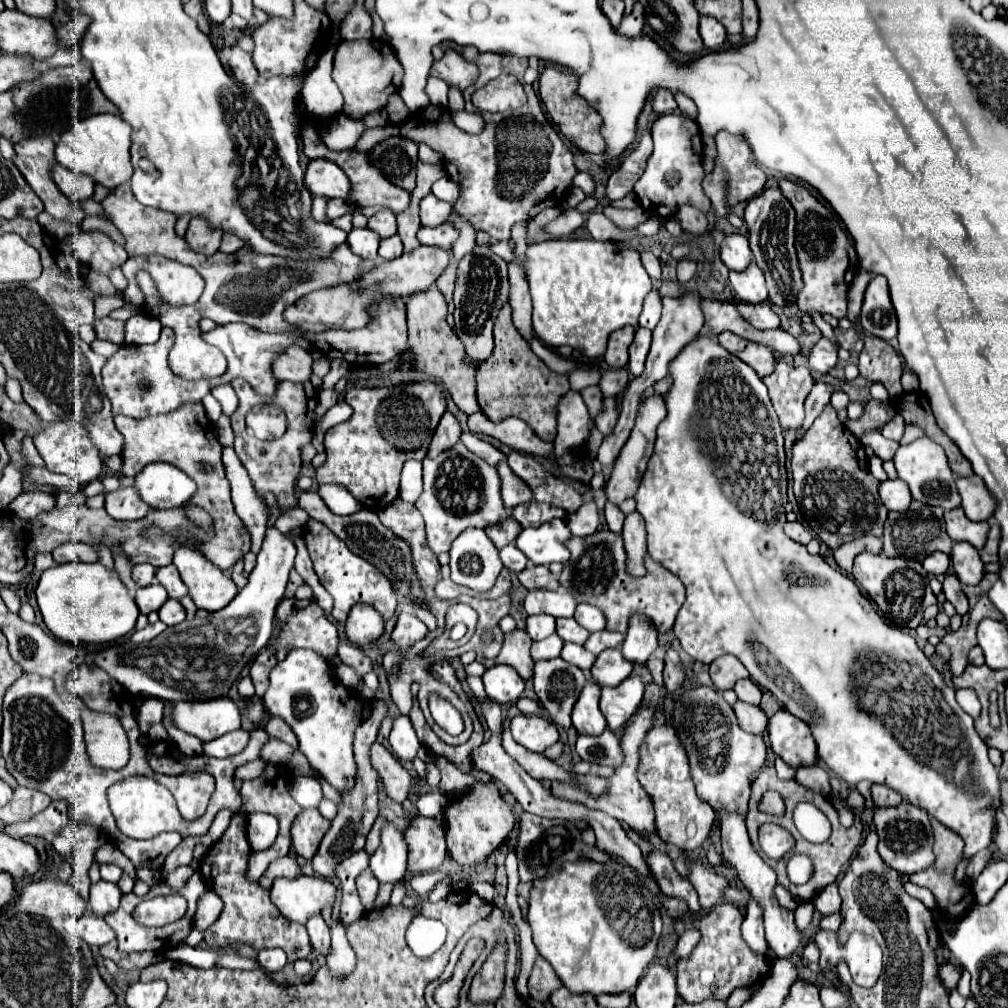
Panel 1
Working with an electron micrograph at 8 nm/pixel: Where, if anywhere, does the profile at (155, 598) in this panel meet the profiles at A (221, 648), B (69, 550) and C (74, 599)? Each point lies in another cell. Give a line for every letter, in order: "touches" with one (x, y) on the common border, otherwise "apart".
A: apart
B: apart
C: touches (136, 603)

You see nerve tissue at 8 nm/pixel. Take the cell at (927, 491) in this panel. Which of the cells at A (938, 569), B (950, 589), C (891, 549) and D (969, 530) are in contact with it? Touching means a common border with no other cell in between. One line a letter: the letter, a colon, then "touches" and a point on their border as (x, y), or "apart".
A: apart
B: apart
C: touches (935, 506)
D: touches (953, 508)

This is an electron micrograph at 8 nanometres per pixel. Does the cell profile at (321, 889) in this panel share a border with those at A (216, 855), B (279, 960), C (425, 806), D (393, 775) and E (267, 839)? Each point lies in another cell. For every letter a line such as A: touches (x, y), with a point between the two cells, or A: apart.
A: touches (281, 912)
B: apart
C: apart
D: apart
E: apart

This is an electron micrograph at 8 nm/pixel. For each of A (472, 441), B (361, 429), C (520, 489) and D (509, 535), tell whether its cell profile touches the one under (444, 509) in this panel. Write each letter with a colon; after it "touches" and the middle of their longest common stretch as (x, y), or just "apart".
A: touches (476, 455)
B: touches (440, 453)
C: touches (499, 491)
D: touches (497, 523)

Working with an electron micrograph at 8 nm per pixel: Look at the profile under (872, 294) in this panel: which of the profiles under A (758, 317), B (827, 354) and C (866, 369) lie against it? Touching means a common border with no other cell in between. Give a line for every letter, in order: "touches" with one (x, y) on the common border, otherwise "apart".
A: apart
B: apart
C: touches (877, 337)

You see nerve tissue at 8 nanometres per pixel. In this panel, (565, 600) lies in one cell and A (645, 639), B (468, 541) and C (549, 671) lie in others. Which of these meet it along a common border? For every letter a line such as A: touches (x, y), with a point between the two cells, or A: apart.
A: apart
B: apart
C: apart

